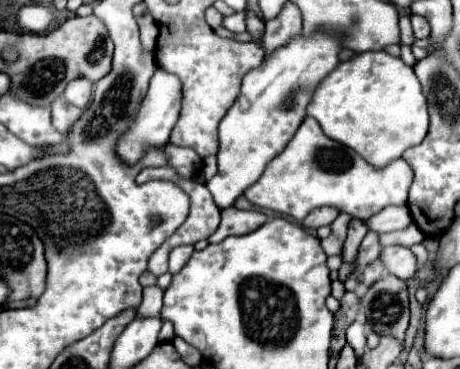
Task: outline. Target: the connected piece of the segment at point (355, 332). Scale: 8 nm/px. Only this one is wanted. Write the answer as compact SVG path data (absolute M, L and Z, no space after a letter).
M355 321L349 329L347 329L347 343L351 343L353 347L359 347L359 343L363 343L363 333L365 333L365 325Z

